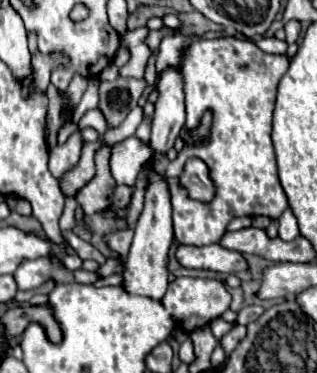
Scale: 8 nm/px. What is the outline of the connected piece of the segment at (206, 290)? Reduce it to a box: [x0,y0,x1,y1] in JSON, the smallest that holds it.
[162,277,230,333]

